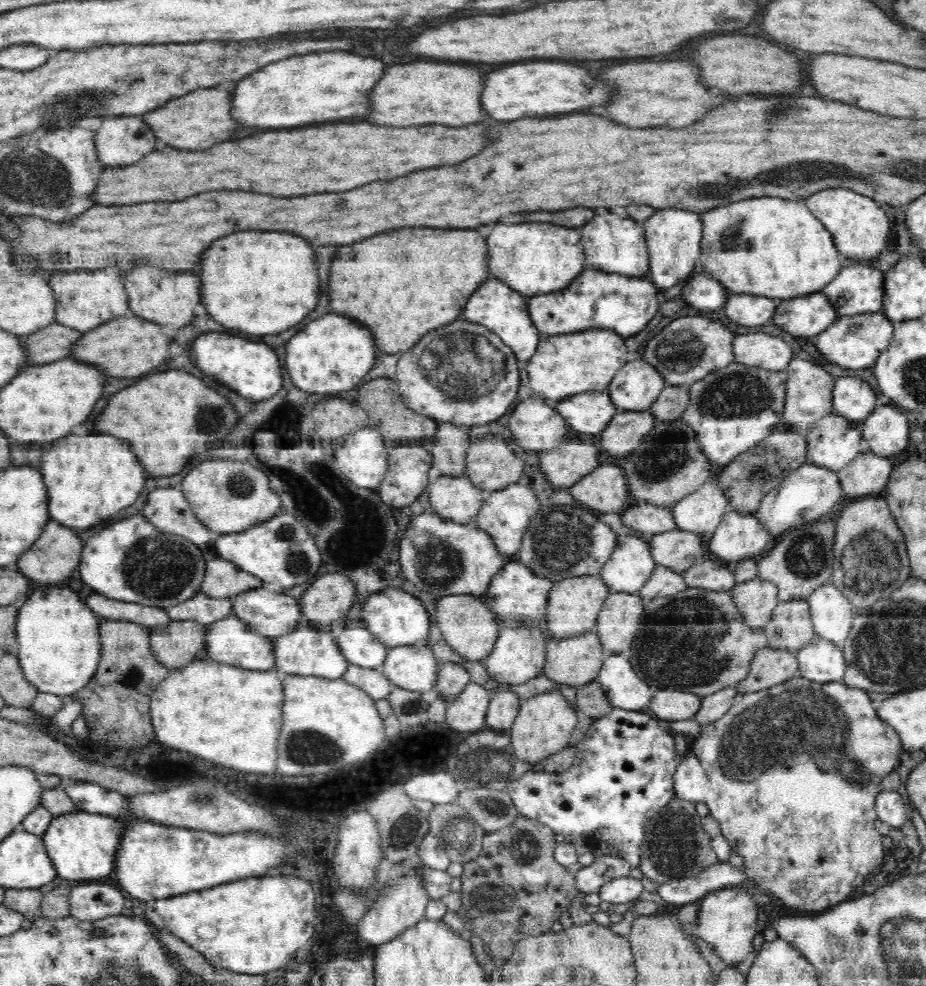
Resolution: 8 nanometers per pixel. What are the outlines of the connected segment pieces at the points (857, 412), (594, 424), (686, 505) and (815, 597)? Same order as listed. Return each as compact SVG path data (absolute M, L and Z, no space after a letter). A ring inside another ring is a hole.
M838 377L833 386L832 410L847 419L862 422L876 406L876 394L865 380Z
M607 392L583 393L558 401L556 411L564 417L570 431L586 435L599 435L618 412Z
M712 476L696 492L673 505L672 514L678 529L693 533L712 534L730 510L718 476Z
M828 583L816 588L807 601L816 636L844 648L856 615L850 600L836 586Z

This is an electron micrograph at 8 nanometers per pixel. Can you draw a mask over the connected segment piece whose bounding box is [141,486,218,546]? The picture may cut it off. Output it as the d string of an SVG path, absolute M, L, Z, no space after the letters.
M179 486L162 487L150 492L141 513L161 531L183 536L198 546L206 546L218 536L196 520L196 516L192 514L192 507Z

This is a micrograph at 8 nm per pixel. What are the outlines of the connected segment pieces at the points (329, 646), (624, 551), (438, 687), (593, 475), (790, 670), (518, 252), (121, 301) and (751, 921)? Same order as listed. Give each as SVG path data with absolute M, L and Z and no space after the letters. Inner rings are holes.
M302 620L292 633L273 640L273 651L276 655L275 667L288 675L312 675L325 679L343 678L348 670L349 662L336 642L337 640L332 638L330 631L320 631L310 626L310 622Z
M617 535L616 549L610 560L600 570L600 578L608 585L609 592L636 593L644 586L656 568L650 552L649 537L642 535Z
M457 660L454 663L440 663L438 666L438 680L434 684L434 690L438 697L451 703L460 696L460 693L470 684L470 673Z
M604 461L570 487L573 498L595 512L618 512L628 507L628 483L619 462Z
M766 647L756 652L748 676L737 683L736 687L739 694L756 692L783 683L798 676L798 673L796 653Z
M496 224L488 236L488 250L490 274L526 298L568 286L586 267L580 234L556 224Z
M116 268L94 270L94 272L92 270L77 270L71 273L52 272L49 282L56 299L55 323L86 332L112 318L132 314L130 308L126 306L128 296L124 292L120 270L116 270Z
M751 884L743 887L726 887L712 891L699 901L696 916L699 937L712 944L716 954L731 966L742 962L748 952L752 951L752 940L758 933L758 908L754 899L755 887Z

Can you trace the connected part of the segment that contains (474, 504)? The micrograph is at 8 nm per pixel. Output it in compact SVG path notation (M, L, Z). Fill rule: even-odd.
M441 475L427 486L431 510L440 517L460 524L474 521L482 506L483 490L464 475Z

